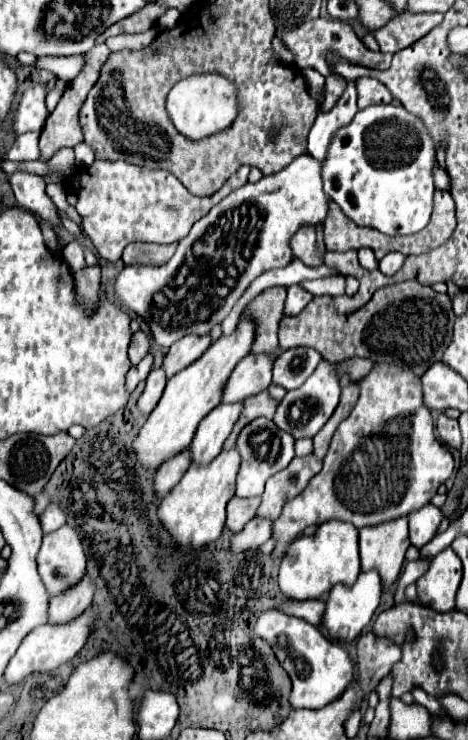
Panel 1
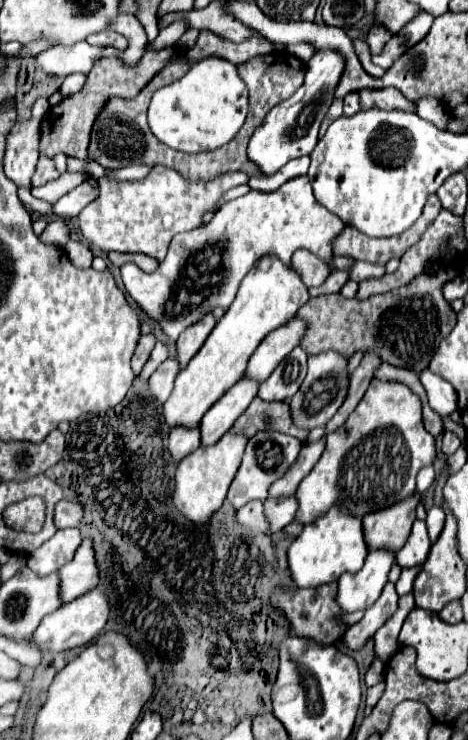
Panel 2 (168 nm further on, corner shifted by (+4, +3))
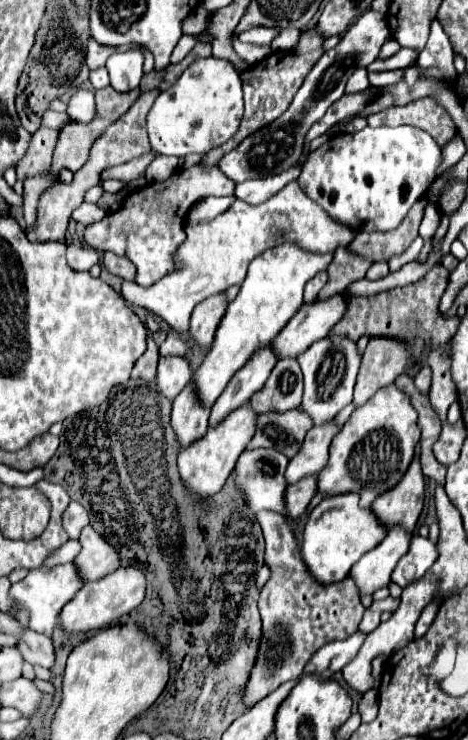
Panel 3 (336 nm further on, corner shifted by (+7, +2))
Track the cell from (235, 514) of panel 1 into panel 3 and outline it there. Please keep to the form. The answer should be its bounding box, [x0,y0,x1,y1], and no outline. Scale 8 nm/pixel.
[247,510,365,706]

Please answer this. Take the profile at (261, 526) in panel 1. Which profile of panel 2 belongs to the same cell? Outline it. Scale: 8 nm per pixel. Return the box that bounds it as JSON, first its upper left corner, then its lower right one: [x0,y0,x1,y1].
[264,495,298,533]

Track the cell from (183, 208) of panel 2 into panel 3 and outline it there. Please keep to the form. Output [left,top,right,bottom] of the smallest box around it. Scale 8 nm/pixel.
[85,166,235,286]

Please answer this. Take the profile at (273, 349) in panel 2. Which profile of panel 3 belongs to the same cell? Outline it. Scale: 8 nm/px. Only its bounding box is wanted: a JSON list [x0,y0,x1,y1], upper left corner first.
[269,296,345,360]

